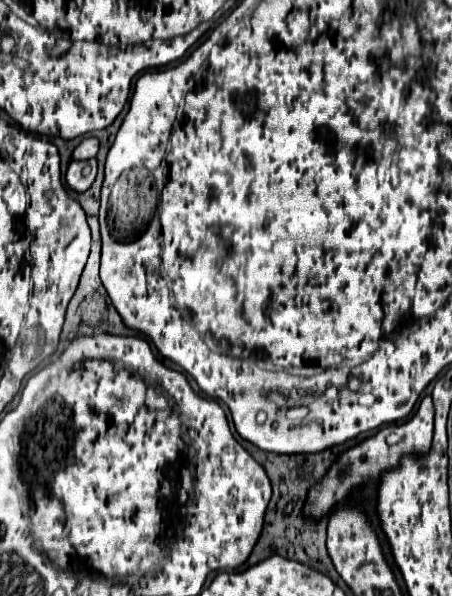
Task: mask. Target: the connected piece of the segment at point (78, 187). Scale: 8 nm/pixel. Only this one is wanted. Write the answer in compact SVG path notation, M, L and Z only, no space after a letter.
M96 158L72 160L72 164L68 166L68 172L66 172L66 184L76 192L86 192L96 178L96 170L98 170Z

